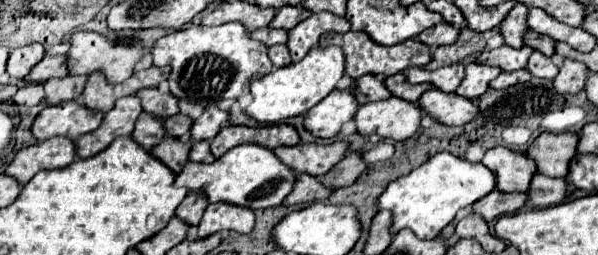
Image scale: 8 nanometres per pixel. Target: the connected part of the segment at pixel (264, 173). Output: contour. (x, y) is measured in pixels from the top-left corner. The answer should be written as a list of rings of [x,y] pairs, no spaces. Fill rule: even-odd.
[[[237,145],[229,149],[223,157],[219,157],[213,163],[195,163],[189,161],[183,171],[175,177],[175,187],[185,187],[189,191],[201,189],[207,193],[209,203],[227,201],[233,205],[243,205],[249,209],[265,209],[265,207],[277,207],[285,201],[287,193],[295,185],[297,171],[289,169],[275,153],[273,149],[265,149],[261,145]]]

